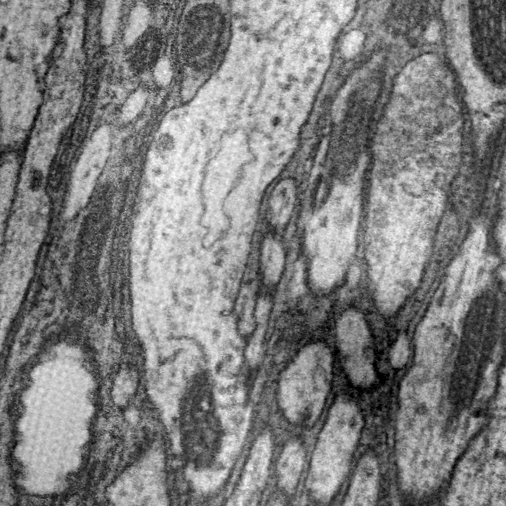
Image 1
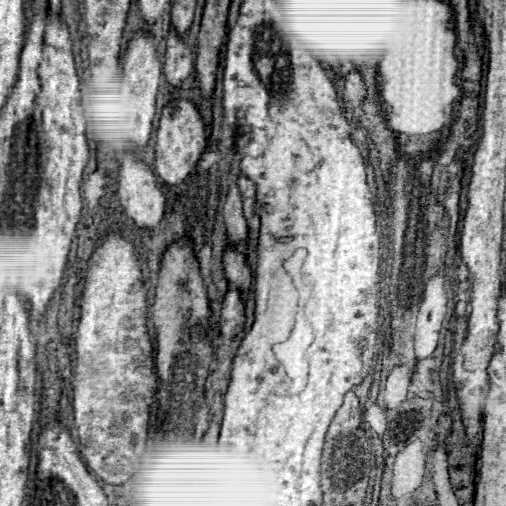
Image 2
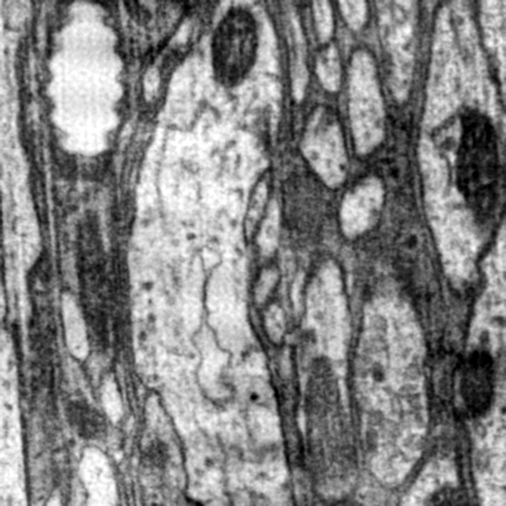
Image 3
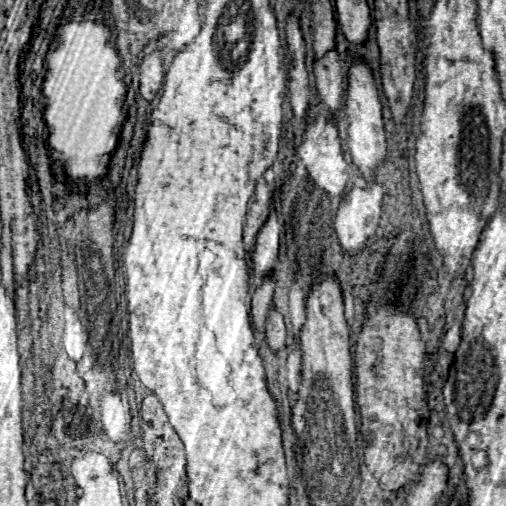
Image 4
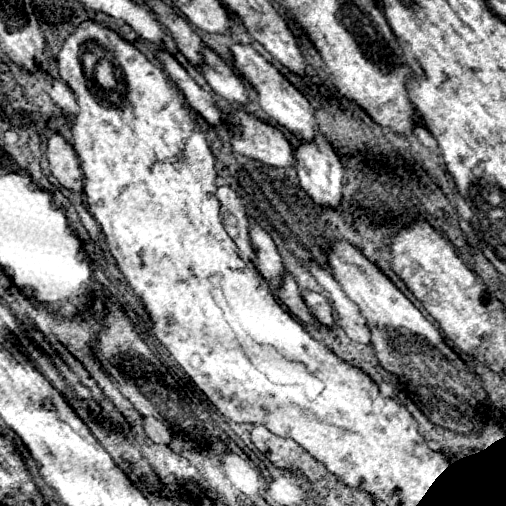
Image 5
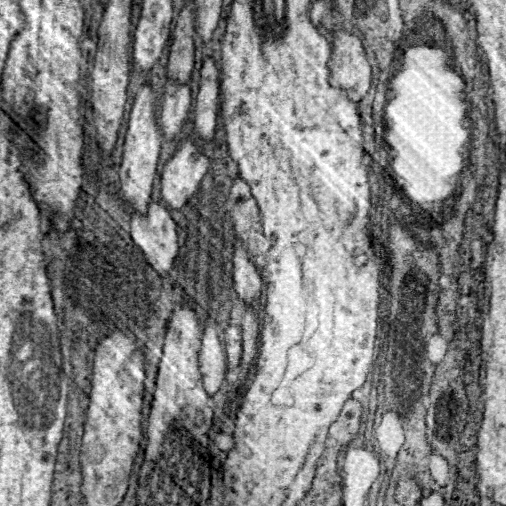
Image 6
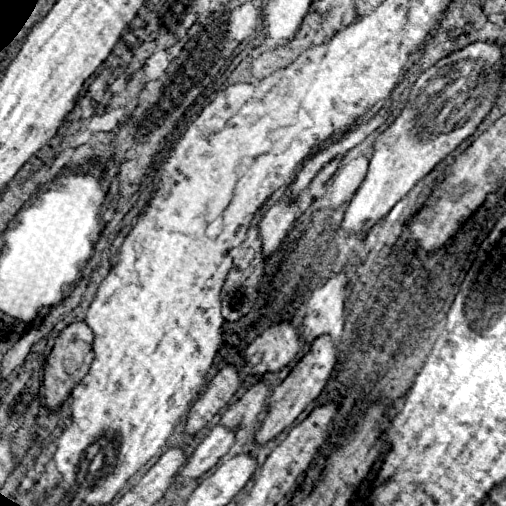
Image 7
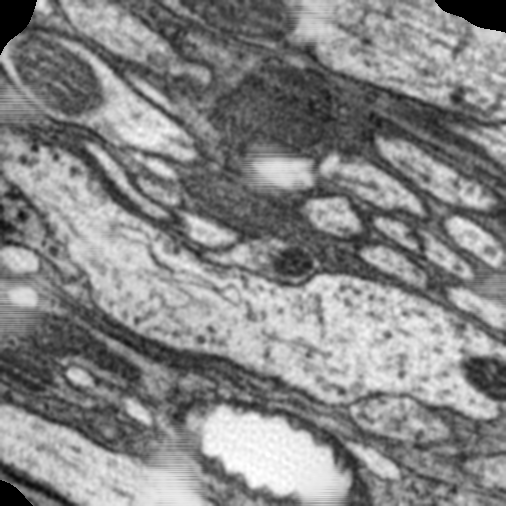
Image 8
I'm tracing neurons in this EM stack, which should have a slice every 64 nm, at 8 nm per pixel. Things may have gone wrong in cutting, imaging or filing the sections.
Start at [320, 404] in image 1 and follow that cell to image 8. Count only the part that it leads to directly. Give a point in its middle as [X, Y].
[332, 215]

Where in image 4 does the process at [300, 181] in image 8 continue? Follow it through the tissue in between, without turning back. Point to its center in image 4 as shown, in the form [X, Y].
[359, 211]

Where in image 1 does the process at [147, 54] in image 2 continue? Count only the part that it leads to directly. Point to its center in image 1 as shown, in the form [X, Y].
[330, 460]

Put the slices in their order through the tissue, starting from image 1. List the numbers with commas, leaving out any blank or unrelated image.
1, 2, 3, 4, 5, 6, 7, 8

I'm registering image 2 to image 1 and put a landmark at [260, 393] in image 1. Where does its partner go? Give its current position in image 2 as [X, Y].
[220, 117]

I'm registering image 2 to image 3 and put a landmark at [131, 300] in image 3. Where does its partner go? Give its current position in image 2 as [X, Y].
[374, 300]

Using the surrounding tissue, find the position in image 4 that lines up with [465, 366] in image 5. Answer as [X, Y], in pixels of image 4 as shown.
[359, 469]

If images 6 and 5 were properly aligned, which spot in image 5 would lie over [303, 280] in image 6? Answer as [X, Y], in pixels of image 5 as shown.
[227, 304]

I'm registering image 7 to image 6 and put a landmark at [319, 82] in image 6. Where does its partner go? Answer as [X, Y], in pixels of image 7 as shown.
[104, 360]

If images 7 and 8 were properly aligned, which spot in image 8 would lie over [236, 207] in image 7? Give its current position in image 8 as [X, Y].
[211, 277]

